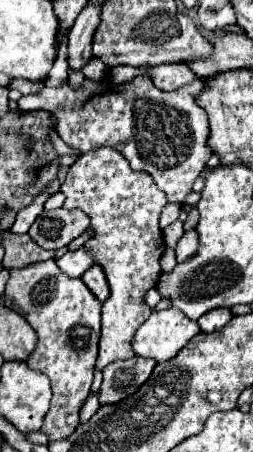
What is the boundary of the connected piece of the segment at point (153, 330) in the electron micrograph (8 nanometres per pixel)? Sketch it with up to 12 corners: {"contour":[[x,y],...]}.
{"contour":[[175,309],[153,311],[135,331],[135,355],[173,359],[197,333]]}

